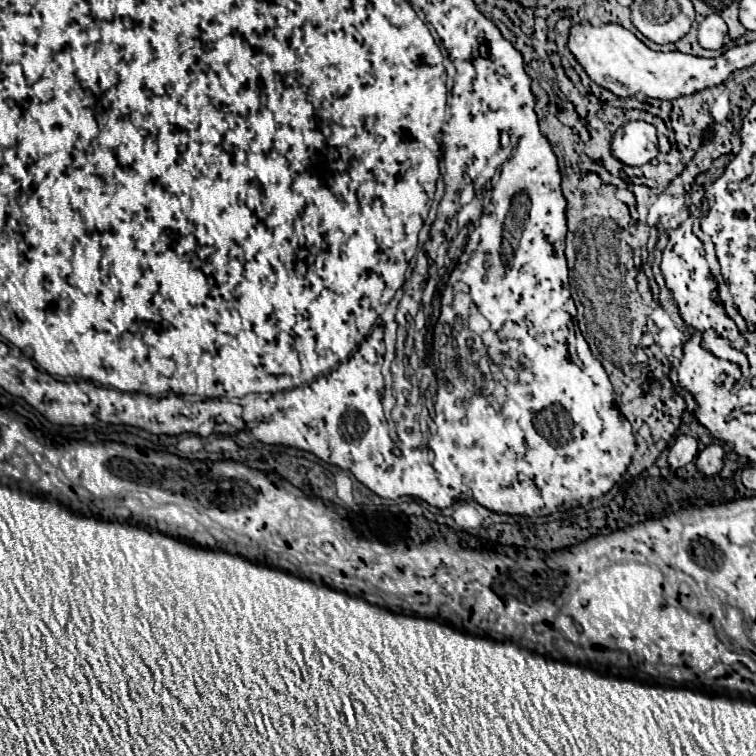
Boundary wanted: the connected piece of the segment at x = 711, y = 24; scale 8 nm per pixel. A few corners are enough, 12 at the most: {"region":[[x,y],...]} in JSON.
{"region":[[719,15],[699,25],[703,49],[721,49],[727,25]]}

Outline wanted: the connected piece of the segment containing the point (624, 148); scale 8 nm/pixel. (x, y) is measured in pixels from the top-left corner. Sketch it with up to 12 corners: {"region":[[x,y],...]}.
{"region":[[631,121],[611,147],[625,165],[645,165],[659,153],[657,129]]}

